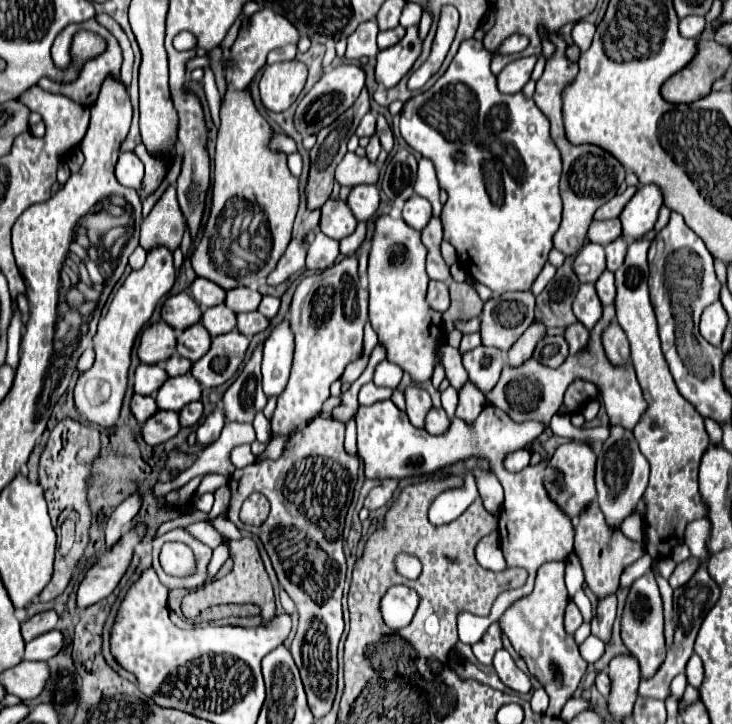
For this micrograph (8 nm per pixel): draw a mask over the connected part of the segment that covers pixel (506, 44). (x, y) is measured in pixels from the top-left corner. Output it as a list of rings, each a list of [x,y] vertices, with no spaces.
[[[513,34],[513,36],[509,36],[507,40],[503,40],[503,44],[499,46],[499,50],[497,50],[497,54],[515,54],[515,52],[523,52],[525,48],[527,48],[527,44],[529,44],[529,40],[527,40],[527,36],[523,36],[523,34]]]

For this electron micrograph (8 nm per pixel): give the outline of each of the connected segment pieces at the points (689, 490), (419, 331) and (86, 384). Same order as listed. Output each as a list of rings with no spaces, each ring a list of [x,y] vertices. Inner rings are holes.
[[[637,240],[629,246],[625,264],[615,272],[617,284],[617,322],[625,330],[631,342],[631,360],[637,372],[639,386],[643,390],[643,398],[647,400],[647,412],[643,412],[643,420],[633,428],[635,438],[643,456],[651,464],[649,486],[643,494],[645,502],[645,538],[647,538],[647,554],[653,560],[667,558],[671,552],[683,544],[683,536],[687,524],[691,520],[707,518],[705,500],[699,496],[699,460],[701,454],[709,446],[709,436],[703,426],[703,416],[683,400],[681,392],[675,388],[675,380],[671,380],[671,372],[667,372],[667,360],[663,360],[663,352],[659,348],[659,330],[655,328],[655,312],[649,302],[647,290],[647,250],[649,240]]]
[[[389,216],[377,218],[375,226],[377,232],[369,252],[369,320],[379,342],[387,348],[387,360],[399,364],[415,384],[431,380],[435,366],[441,364],[451,386],[459,390],[463,382],[467,382],[467,370],[461,364],[459,350],[447,344],[441,312],[435,312],[427,304],[427,248],[423,248],[419,232],[403,220],[393,220]]]
[[[159,246],[147,254],[147,262],[141,270],[131,272],[121,288],[117,290],[107,314],[99,320],[97,334],[93,336],[95,364],[87,370],[75,386],[75,408],[77,412],[91,424],[111,428],[119,420],[121,406],[125,400],[125,392],[129,386],[129,368],[131,368],[131,352],[137,336],[143,326],[151,320],[157,304],[171,292],[175,284],[175,268],[173,254]]]

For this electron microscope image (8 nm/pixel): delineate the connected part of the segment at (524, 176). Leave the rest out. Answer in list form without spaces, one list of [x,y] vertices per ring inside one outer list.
[[[465,40],[435,86],[405,102],[401,110],[401,136],[413,150],[435,162],[439,184],[449,194],[441,218],[445,240],[455,246],[461,264],[467,266],[477,282],[495,294],[503,294],[531,290],[535,276],[549,260],[553,236],[559,230],[563,214],[563,200],[559,196],[563,164],[559,148],[551,140],[547,116],[539,112],[531,98],[499,92],[497,78],[489,68],[491,58],[493,52],[481,40]]]

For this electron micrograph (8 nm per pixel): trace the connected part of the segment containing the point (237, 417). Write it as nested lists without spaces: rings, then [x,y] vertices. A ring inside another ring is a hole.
[[[257,346],[251,360],[239,370],[235,382],[223,396],[223,412],[227,422],[247,422],[251,424],[255,414],[267,404],[267,396],[261,390],[261,350]]]

